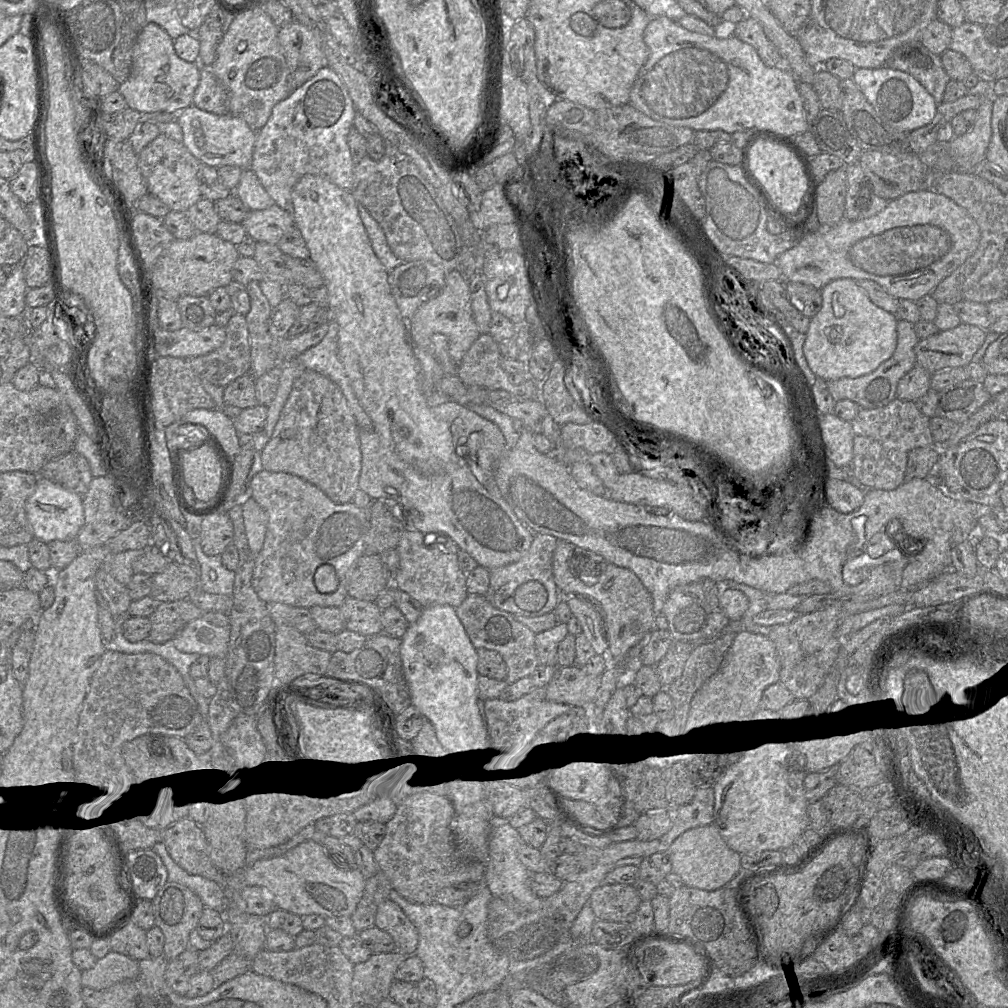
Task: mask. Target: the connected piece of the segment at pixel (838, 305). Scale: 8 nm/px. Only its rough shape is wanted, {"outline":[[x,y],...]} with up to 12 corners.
{"outline":[[856,280],[821,289],[803,346],[825,381],[892,356],[898,318]]}

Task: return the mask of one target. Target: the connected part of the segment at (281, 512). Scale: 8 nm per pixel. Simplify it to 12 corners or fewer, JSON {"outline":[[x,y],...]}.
{"outline":[[261,470],[251,585],[265,603],[339,608],[368,509]]}

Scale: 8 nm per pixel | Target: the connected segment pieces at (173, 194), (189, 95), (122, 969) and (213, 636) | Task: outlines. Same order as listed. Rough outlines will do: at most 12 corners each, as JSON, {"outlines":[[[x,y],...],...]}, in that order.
{"outlines":[[[160,134],[137,157],[148,193],[185,213],[202,163]],[[147,23],[118,92],[141,114],[193,105],[201,65]],[[110,951],[82,971],[82,985],[103,990],[134,979],[138,961]],[[199,617],[172,639],[182,653],[224,660],[229,624]]]}

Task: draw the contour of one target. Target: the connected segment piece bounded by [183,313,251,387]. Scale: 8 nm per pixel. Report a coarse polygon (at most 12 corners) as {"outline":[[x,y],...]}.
{"outline":[[234,313],[223,344],[183,358],[200,380],[225,387],[250,374],[245,315]]}

